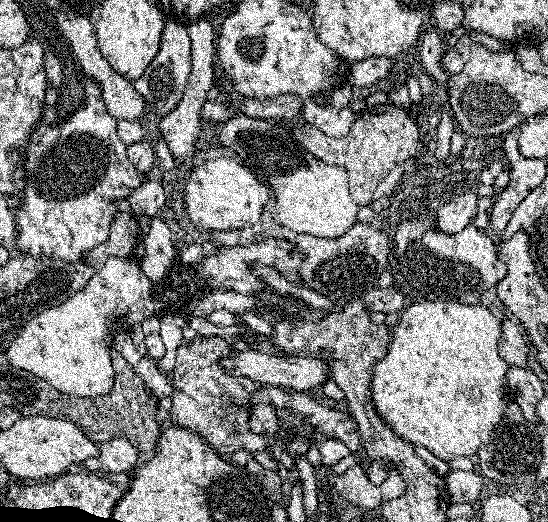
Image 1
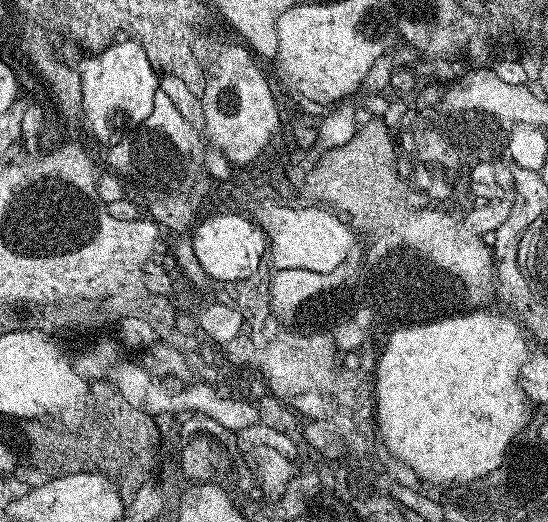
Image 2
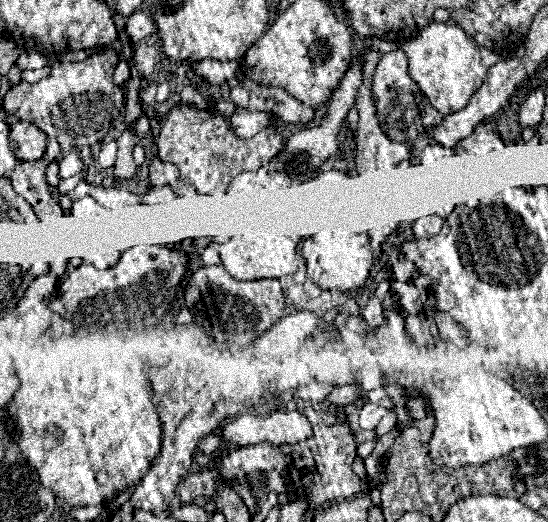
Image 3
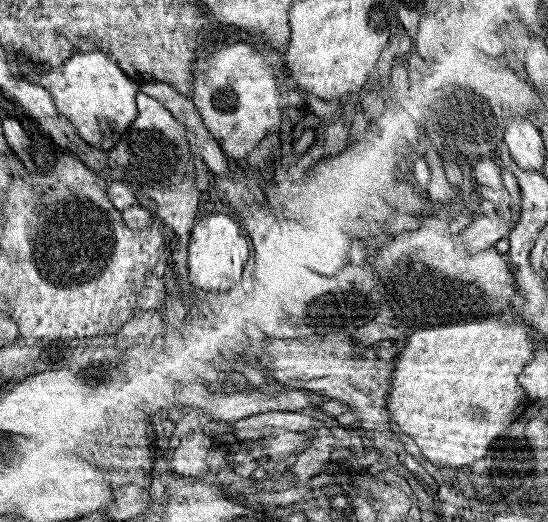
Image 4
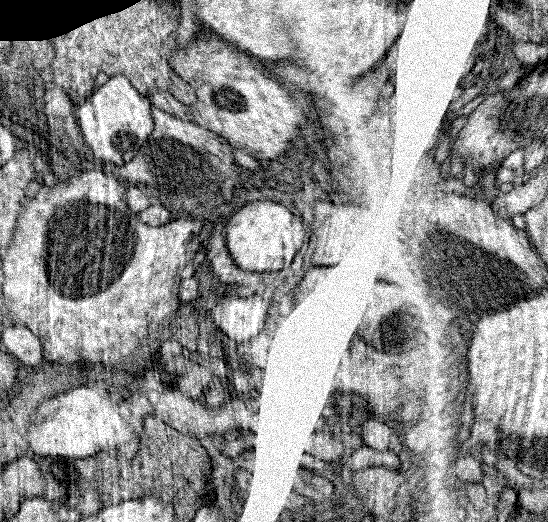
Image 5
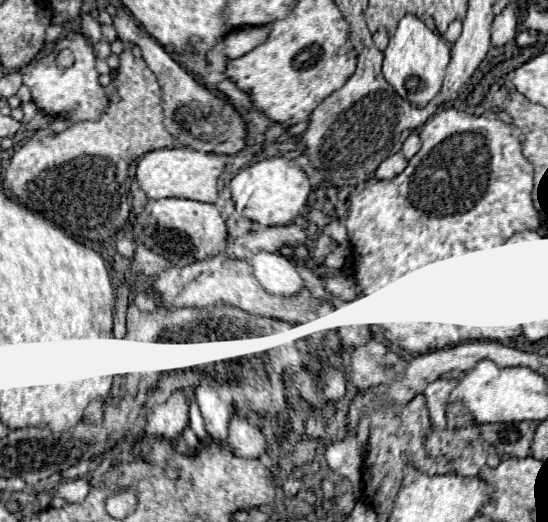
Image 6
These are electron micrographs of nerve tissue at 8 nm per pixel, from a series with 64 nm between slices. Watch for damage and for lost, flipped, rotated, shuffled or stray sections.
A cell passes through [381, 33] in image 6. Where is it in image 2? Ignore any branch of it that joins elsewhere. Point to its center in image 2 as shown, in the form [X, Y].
[189, 108]

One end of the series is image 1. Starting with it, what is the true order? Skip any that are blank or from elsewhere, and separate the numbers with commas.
1, 3, 4, 2, 5, 6

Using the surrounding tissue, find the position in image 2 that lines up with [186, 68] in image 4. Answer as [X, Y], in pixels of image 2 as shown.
[199, 67]

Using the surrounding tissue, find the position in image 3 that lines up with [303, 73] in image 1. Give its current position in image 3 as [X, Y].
[273, 73]

